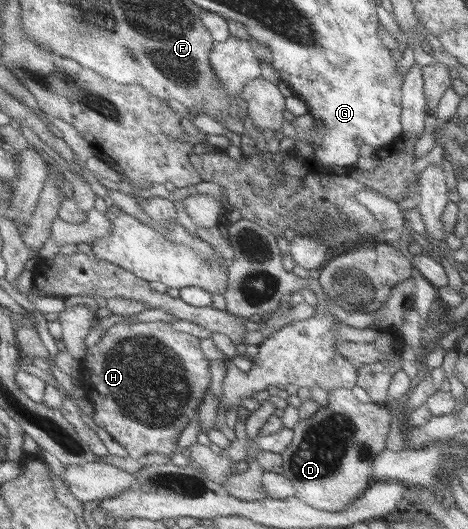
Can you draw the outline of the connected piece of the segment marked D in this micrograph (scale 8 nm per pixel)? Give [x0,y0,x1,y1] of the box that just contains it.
[281,388,392,511]

